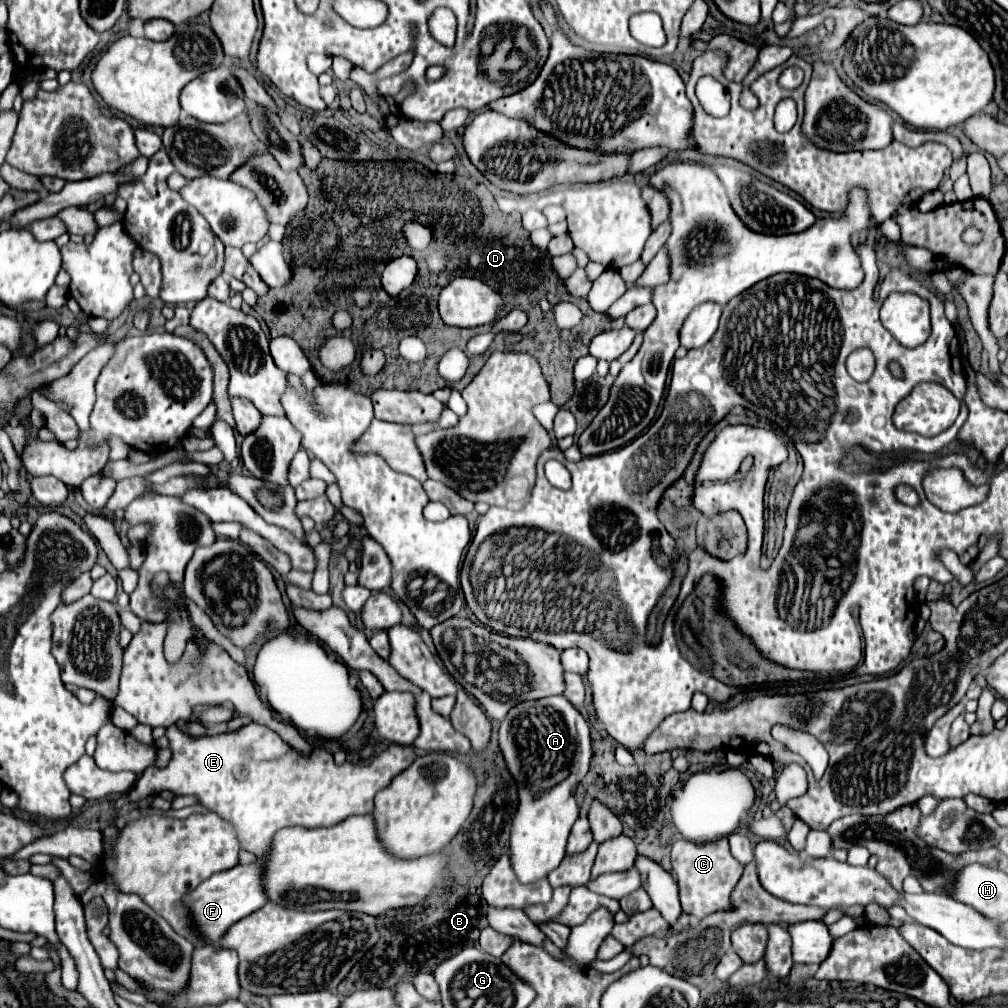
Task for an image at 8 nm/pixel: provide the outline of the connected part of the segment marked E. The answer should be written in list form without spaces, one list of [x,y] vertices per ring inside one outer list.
[[[176,724],[168,728],[166,732],[170,740],[172,760],[166,768],[146,768],[140,778],[136,780],[134,788],[120,796],[115,802],[115,809],[111,822],[115,822],[119,816],[119,810],[128,802],[138,802],[146,798],[158,796],[162,790],[172,790],[176,796],[196,794],[200,798],[200,804],[228,820],[238,838],[242,848],[252,852],[254,856],[260,856],[266,848],[272,836],[284,828],[284,826],[304,826],[304,828],[320,828],[320,826],[332,826],[336,822],[346,820],[352,814],[370,814],[374,808],[374,796],[382,788],[386,788],[394,776],[398,776],[402,770],[406,770],[414,762],[412,748],[402,746],[388,746],[382,754],[378,754],[368,766],[358,764],[342,764],[336,766],[332,760],[332,752],[316,748],[312,756],[300,756],[292,746],[288,746],[274,730],[260,726],[260,724],[246,724],[234,732],[218,734],[218,736],[200,736],[192,738],[184,734]]]

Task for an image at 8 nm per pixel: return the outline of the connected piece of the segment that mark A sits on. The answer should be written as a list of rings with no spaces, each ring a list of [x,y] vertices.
[[[548,696],[540,700],[526,700],[516,704],[500,724],[498,744],[500,752],[506,760],[506,768],[512,774],[518,786],[518,808],[512,820],[512,836],[510,836],[510,856],[512,866],[520,882],[530,884],[554,870],[564,854],[566,854],[566,838],[570,834],[572,824],[578,818],[580,806],[578,802],[568,802],[572,798],[574,788],[580,782],[578,758],[580,758],[580,742],[576,734],[576,720],[580,712],[564,698],[564,696]]]

